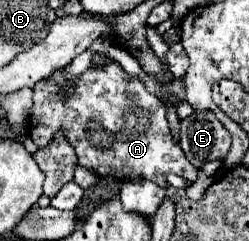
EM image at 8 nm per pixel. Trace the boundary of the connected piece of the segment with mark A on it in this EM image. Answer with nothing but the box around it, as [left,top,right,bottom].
[29,59,197,187]

